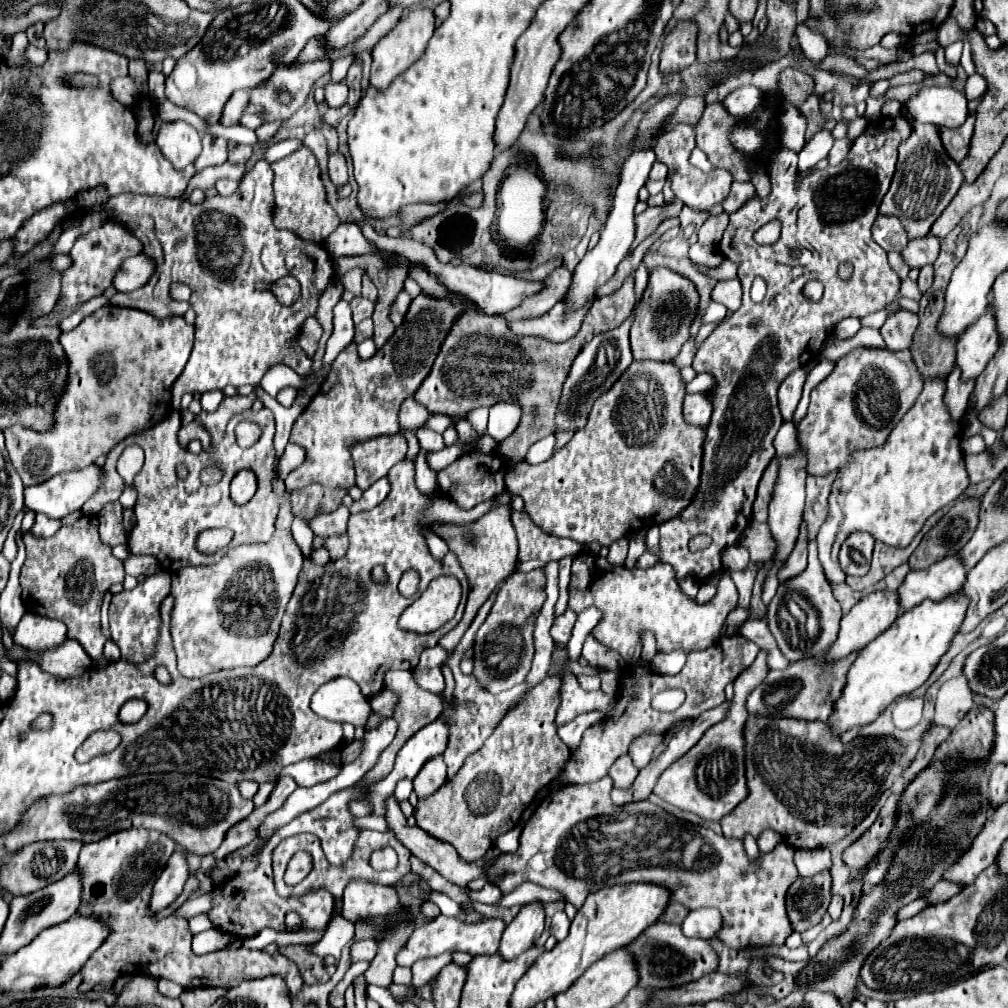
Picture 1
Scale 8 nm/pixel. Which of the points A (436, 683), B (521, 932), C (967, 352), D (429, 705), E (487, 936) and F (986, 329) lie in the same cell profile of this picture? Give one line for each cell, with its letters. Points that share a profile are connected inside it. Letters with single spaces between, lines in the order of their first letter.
A
B
C F
D
E

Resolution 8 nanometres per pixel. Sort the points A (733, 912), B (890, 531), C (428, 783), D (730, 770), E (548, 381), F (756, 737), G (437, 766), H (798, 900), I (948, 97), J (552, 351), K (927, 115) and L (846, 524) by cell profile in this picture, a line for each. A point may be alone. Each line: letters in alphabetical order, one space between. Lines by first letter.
A
B L
C G
D
E J
F
H
I K

